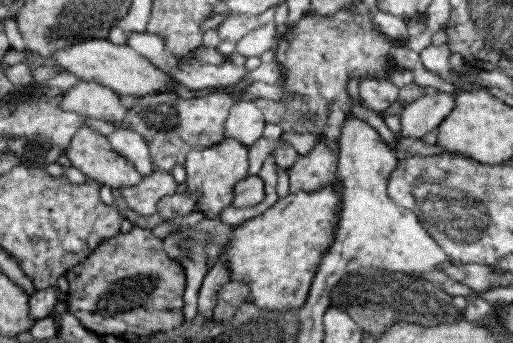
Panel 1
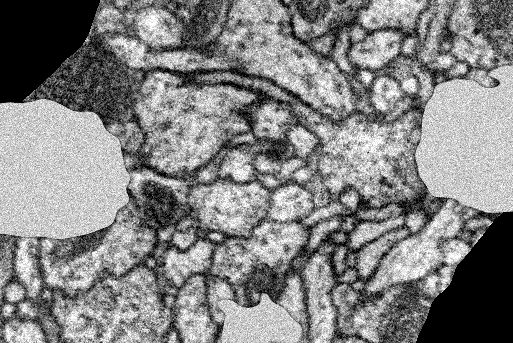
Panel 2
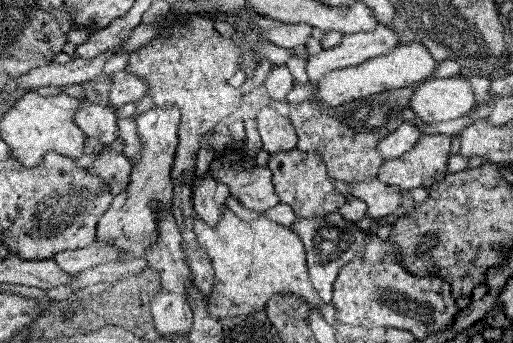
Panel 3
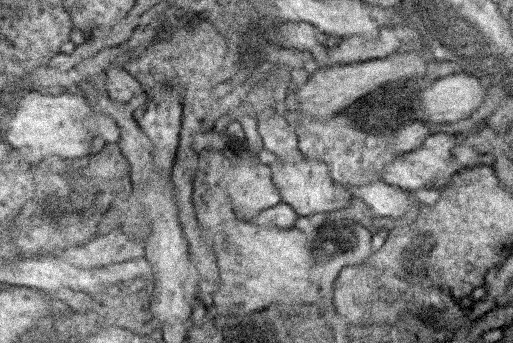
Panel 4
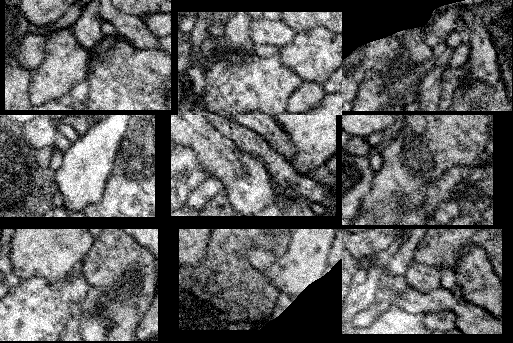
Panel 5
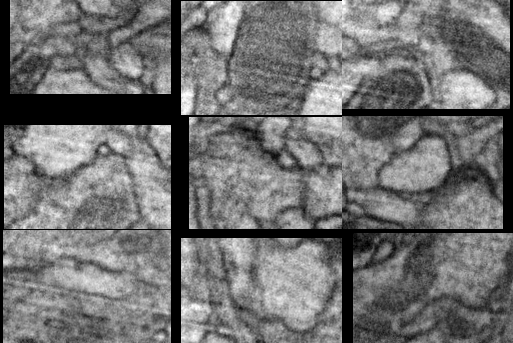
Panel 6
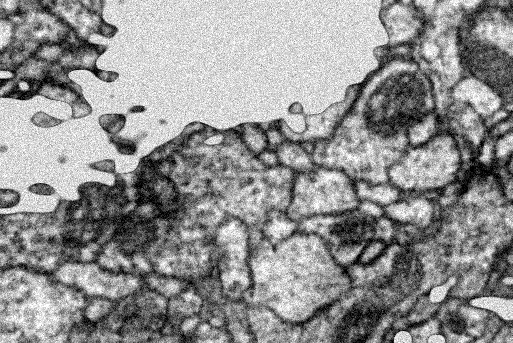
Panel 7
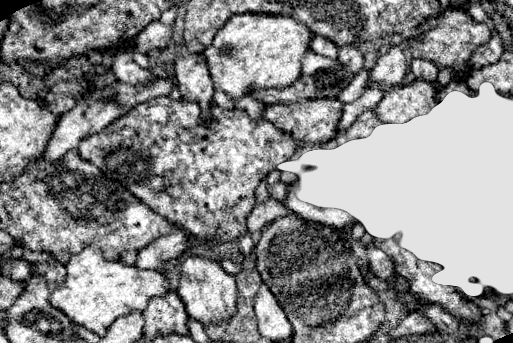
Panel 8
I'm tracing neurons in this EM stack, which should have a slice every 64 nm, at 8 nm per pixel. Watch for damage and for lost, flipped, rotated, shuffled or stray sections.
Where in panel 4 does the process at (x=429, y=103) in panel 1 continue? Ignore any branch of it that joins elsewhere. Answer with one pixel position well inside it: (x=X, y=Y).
(x=99, y=124)

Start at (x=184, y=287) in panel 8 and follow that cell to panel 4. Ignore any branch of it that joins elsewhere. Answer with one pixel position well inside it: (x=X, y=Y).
(x=161, y=121)

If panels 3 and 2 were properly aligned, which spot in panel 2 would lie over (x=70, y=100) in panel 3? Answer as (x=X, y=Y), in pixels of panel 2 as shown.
(x=404, y=37)

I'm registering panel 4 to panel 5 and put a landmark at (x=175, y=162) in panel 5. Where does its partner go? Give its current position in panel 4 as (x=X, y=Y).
(x=129, y=229)

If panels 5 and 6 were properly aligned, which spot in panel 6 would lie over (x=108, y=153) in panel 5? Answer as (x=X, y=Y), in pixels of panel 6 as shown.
(x=352, y=87)

